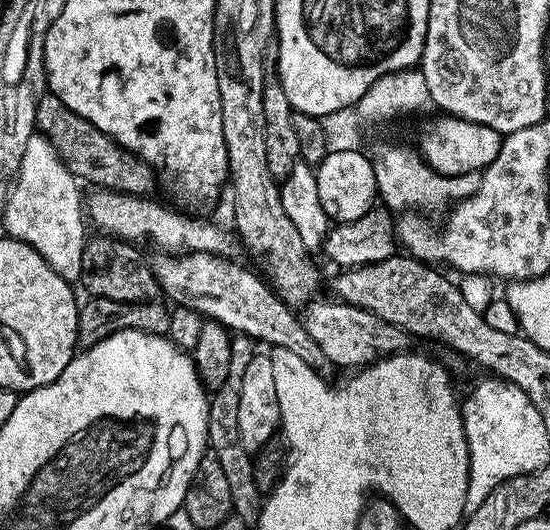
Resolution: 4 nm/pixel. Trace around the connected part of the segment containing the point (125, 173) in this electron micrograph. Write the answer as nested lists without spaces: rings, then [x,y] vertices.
[[[46,93],[38,104],[36,118],[38,131],[50,140],[57,156],[69,168],[76,179],[92,182],[92,187],[116,190],[119,194],[150,195],[155,186],[156,171],[143,158],[118,146],[101,128],[89,124],[85,116],[77,116],[55,94]]]

